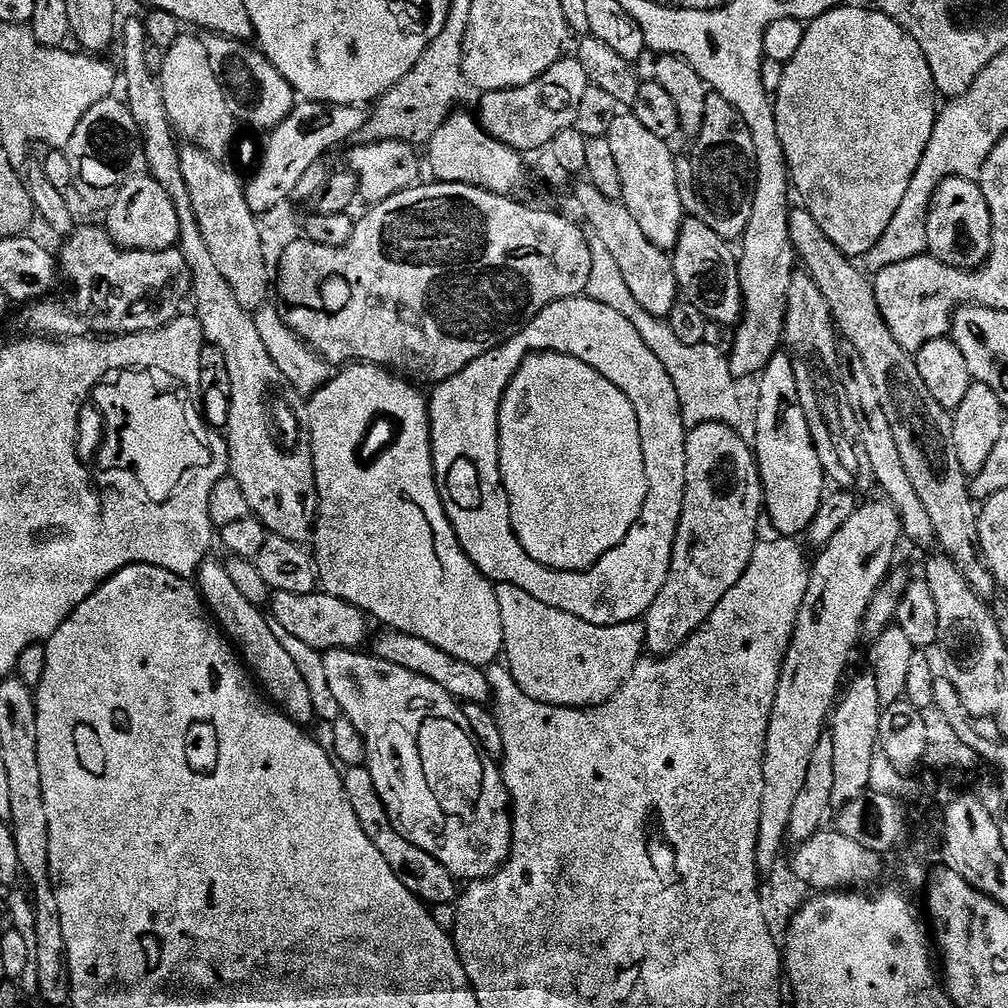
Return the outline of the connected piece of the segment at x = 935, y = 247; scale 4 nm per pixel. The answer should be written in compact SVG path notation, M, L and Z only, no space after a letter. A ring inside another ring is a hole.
M956 175L943 179L934 195L934 211L930 216L930 252L936 259L951 268L980 270L992 257L992 215L984 197L984 189L979 183Z

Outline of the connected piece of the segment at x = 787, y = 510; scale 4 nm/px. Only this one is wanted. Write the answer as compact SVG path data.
M777 354L763 373L761 384L758 384L758 415L754 420L754 451L756 462L760 465L760 481L764 484L764 502L766 516L781 532L781 537L796 538L796 535L807 533L812 520L818 514L820 504L826 495L826 477L824 466L818 456L816 443L812 441L812 430L804 407L800 404L802 389L798 379L798 368L791 355Z

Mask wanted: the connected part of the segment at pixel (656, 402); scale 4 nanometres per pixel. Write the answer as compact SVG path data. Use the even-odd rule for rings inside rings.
M582 295L573 300L554 302L513 340L507 340L496 351L487 352L474 361L465 372L460 372L431 389L429 415L432 421L432 460L435 462L437 477L442 478L444 506L464 553L493 585L518 586L532 598L538 598L538 602L546 602L546 606L574 614L574 618L582 618L582 622L590 622L594 626L631 624L647 617L661 590L668 585L668 576L672 573L672 552L676 548L676 532L680 528L686 498L686 446L690 431L680 394L666 370L662 356L656 352L659 351L644 341L630 318L622 318L618 310L610 310L610 306L602 306L602 302ZM541 352L560 352L563 356L573 356L586 362L586 366L598 370L602 378L614 382L614 386L618 386L618 390L630 398L640 422L648 479L648 497L644 509L639 522L632 527L630 534L626 534L621 544L606 553L595 568L586 572L556 572L534 562L534 558L526 554L512 525L512 503L504 488L503 474L500 473L500 408L503 406L504 395L525 360Z

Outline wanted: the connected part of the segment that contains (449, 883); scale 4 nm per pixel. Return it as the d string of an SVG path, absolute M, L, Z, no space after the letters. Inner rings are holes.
M349 767L343 773L343 778L344 789L350 798L350 806L354 806L354 814L358 814L358 822L362 822L362 830L366 830L370 842L378 846L382 858L390 862L390 870L398 874L402 886L406 886L406 890L410 890L419 900L423 900L429 906L448 903L451 905L458 896L456 877L450 874L450 870L446 870L446 866L442 866L442 862L438 862L438 858L426 854L426 850L414 846L414 842L410 842L402 834L396 832L384 808L384 803L380 800L380 795L376 793L374 778L369 774L367 767Z

